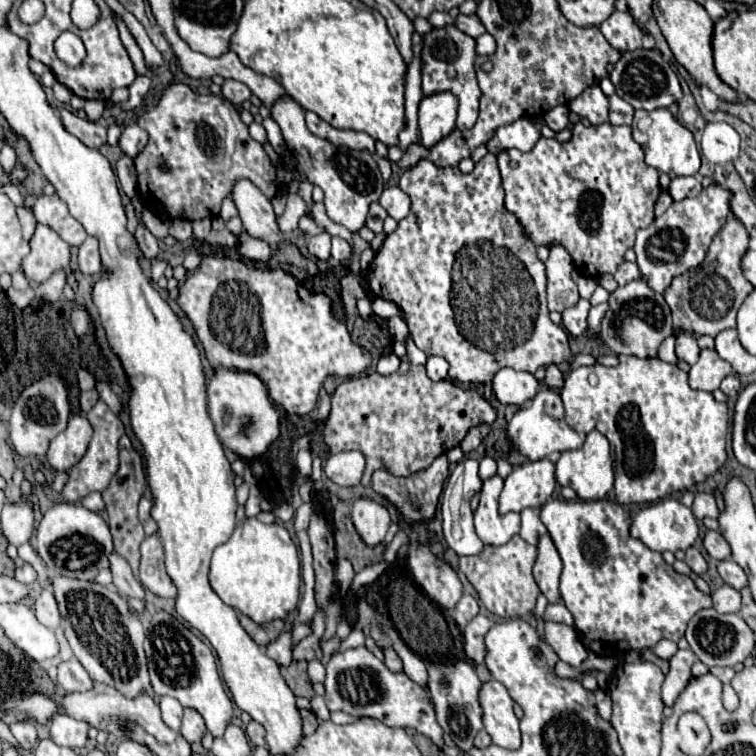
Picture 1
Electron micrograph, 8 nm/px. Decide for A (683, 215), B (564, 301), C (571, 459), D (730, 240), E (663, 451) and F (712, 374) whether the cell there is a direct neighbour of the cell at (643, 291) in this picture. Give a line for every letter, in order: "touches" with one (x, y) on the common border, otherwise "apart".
A: touches (650, 286)
B: apart
C: apart
D: touches (669, 310)
E: touches (637, 357)
F: apart

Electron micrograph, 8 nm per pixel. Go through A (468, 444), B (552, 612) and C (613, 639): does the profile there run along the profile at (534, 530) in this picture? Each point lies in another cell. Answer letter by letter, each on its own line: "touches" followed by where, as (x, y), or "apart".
A: apart
B: apart
C: touches (542, 522)

